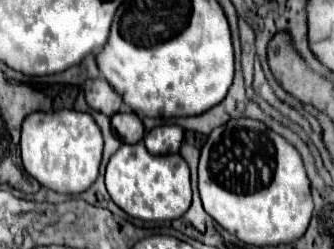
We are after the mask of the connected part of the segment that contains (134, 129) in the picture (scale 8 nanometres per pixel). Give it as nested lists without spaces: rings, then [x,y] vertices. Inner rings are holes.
[[[122,109],[112,117],[112,127],[122,143],[138,143],[144,137],[144,125],[134,111]]]

